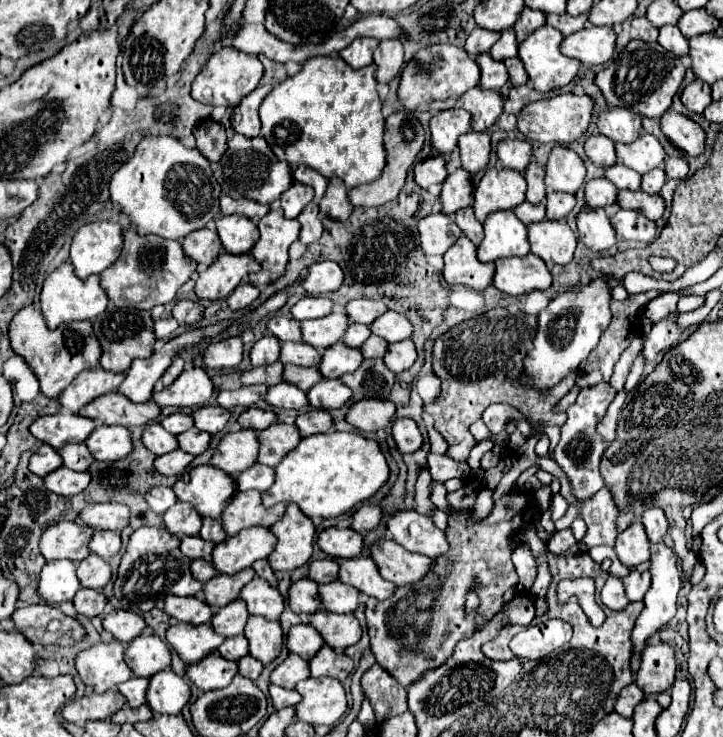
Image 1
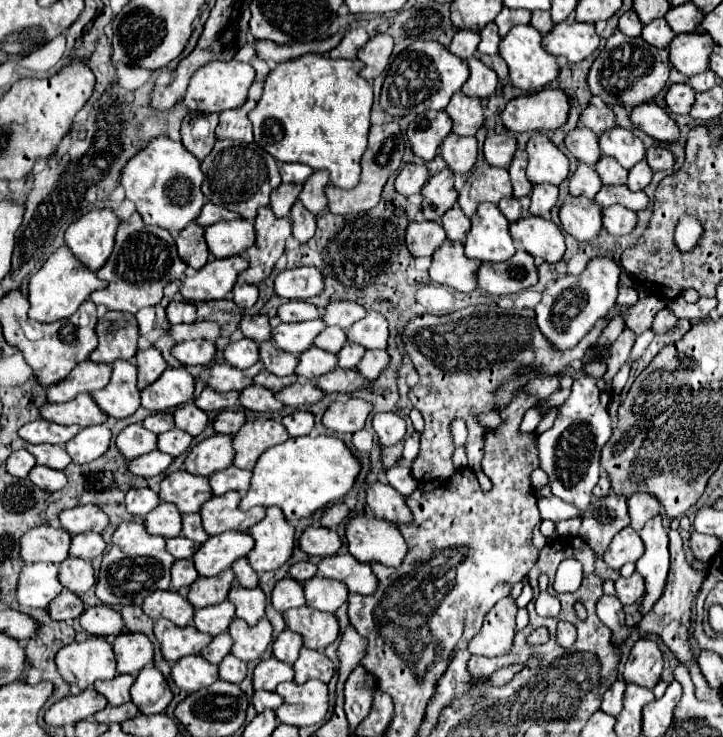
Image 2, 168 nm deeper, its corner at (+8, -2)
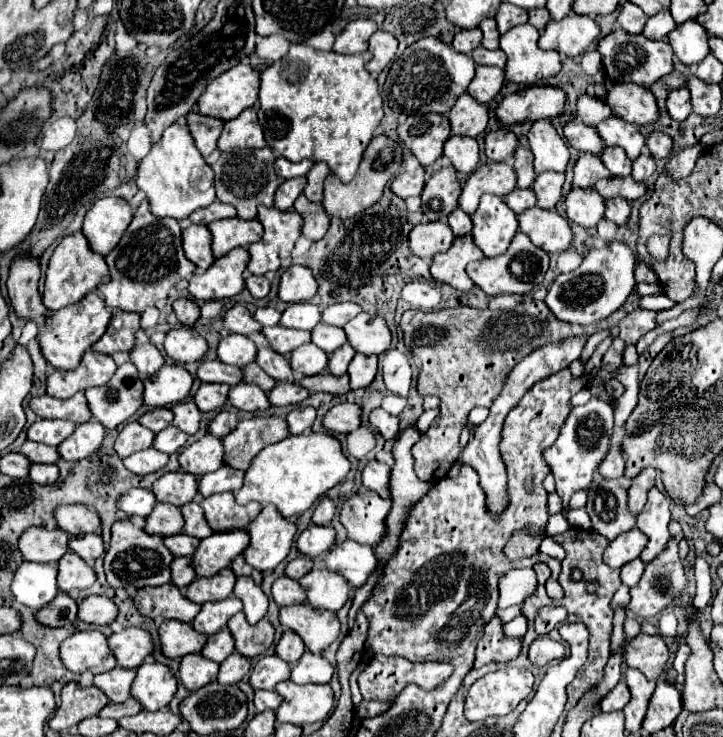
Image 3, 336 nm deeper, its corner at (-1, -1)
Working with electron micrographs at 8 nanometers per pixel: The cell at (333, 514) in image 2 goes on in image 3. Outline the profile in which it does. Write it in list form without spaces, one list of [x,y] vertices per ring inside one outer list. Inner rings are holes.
[[[323,498],[321,504],[313,512],[313,522],[319,524],[319,526],[329,526],[331,520],[333,520],[333,516],[335,516],[335,510],[337,510],[335,502],[329,500],[329,498]]]

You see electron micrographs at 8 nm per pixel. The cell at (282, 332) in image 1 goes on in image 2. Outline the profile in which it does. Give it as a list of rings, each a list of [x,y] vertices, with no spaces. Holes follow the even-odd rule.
[[[244,315],[238,323],[238,329],[242,331],[244,337],[248,337],[256,343],[270,341],[270,325],[268,325],[266,315]]]

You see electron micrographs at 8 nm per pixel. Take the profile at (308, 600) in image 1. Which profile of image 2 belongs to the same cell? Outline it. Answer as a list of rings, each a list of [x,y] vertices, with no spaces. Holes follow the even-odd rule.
[[[292,577],[280,579],[276,583],[274,591],[272,591],[272,605],[280,613],[284,613],[286,609],[304,605],[304,589],[302,589],[302,583],[294,581]]]

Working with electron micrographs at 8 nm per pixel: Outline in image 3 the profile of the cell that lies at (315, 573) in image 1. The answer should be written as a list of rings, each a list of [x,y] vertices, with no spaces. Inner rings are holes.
[[[295,558],[295,560],[291,560],[291,562],[287,564],[285,574],[287,574],[289,578],[293,578],[293,580],[299,580],[299,578],[303,578],[307,572],[311,572],[311,568],[313,568],[313,562],[311,562],[309,558]]]

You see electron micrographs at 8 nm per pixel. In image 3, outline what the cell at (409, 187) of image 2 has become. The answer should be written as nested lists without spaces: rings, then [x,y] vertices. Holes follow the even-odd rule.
[[[419,166],[415,172],[403,172],[393,180],[393,192],[401,198],[419,196],[425,186],[425,170]]]

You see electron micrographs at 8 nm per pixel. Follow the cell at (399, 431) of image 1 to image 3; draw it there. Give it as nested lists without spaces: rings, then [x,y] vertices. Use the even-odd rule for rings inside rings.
[[[383,408],[373,410],[369,416],[369,422],[371,422],[371,426],[375,426],[381,432],[381,436],[385,440],[393,440],[399,434],[399,416],[393,416],[393,414],[385,412]]]

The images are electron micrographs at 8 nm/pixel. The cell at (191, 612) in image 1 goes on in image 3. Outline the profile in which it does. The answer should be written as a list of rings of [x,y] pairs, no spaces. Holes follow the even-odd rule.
[[[171,582],[157,588],[141,588],[133,600],[137,610],[143,616],[149,616],[149,618],[163,616],[163,618],[175,618],[181,622],[191,622],[201,608],[195,602],[187,600],[179,592],[179,588],[175,588],[175,584]]]

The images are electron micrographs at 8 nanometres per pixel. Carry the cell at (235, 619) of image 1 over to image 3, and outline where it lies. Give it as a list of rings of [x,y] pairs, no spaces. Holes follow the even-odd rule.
[[[235,596],[225,598],[221,602],[207,602],[201,606],[201,612],[193,620],[193,628],[201,634],[215,634],[223,630],[231,616],[235,616],[241,610],[241,600]]]

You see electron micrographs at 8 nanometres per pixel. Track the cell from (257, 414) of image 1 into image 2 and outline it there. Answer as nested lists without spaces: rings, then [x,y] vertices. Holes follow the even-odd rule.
[[[222,411],[222,413],[218,413],[218,417],[214,419],[212,425],[214,425],[216,433],[234,435],[234,433],[238,433],[238,429],[242,427],[244,421],[246,421],[246,417],[240,411]]]

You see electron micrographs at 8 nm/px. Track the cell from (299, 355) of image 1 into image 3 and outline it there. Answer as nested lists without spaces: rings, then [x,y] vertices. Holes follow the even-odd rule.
[[[259,348],[257,364],[277,382],[293,382],[293,368],[285,356],[271,348]]]

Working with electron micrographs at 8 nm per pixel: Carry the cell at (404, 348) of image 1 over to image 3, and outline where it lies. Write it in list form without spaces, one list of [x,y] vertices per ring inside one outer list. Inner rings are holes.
[[[357,354],[353,358],[353,362],[349,364],[349,380],[351,380],[351,388],[357,390],[357,388],[367,388],[373,380],[375,380],[375,374],[377,374],[377,364],[379,364],[379,358],[377,356],[363,356],[363,354]]]

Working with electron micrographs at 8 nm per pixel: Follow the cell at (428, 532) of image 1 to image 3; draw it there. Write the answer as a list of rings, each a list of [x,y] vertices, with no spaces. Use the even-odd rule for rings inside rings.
[[[371,460],[363,470],[363,488],[377,492],[385,500],[391,498],[389,480],[391,480],[391,468],[377,460]]]

